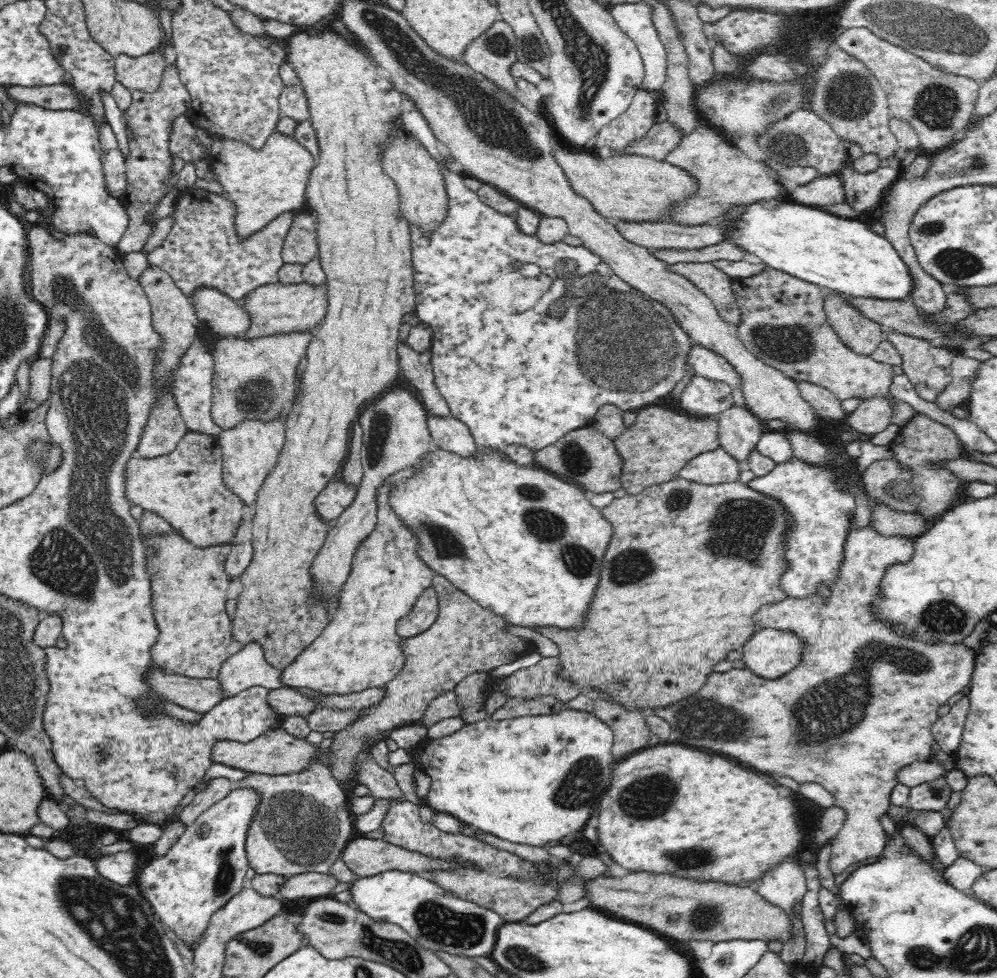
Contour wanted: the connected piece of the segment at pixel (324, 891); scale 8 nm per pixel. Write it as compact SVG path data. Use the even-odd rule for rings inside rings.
M303 872L285 877L278 889L278 896L287 898L287 900L304 897L311 899L330 897L330 890L337 883L327 873Z

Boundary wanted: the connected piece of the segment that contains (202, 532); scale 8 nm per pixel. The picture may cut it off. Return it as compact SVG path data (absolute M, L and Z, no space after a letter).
M188 429L170 454L156 456L156 458L133 456L126 462L122 471L124 497L131 505L141 506L164 517L172 528L184 533L184 537L198 547L234 541L236 531L244 522L242 516L245 515L246 504L224 483L224 477L222 477L223 453L221 451L219 436L209 436Z

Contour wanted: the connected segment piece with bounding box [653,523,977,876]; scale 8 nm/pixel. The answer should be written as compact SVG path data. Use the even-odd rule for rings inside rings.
M852 524L852 530L848 534L848 540L846 540L846 546L844 546L845 562L840 571L840 580L836 586L829 588L833 593L833 597L826 605L822 601L821 597L810 596L810 598L797 598L785 597L784 600L776 602L776 604L766 604L751 618L752 632L760 632L764 628L771 628L772 630L781 630L782 632L791 632L796 638L801 640L803 647L801 648L801 657L798 664L785 672L782 677L770 680L760 678L756 676L748 668L735 669L731 668L724 674L709 674L706 677L703 687L696 693L689 696L688 699L682 700L680 703L674 704L670 708L656 708L654 714L664 718L666 722L670 723L672 732L666 741L668 744L684 744L684 746L694 746L702 752L706 752L710 755L721 756L726 758L734 765L738 765L740 762L746 762L750 764L752 768L760 770L760 772L774 772L778 776L788 776L792 780L796 780L800 784L820 784L832 794L834 797L834 805L841 808L845 812L845 819L842 828L838 835L831 840L831 855L829 865L834 876L842 874L846 868L854 866L854 864L862 864L866 862L868 858L874 858L874 856L880 856L886 848L886 833L880 823L880 817L887 814L887 808L892 804L890 796L892 790L899 783L898 774L907 767L909 764L918 761L940 761L940 765L946 766L946 769L952 769L955 764L955 759L944 752L940 752L938 755L932 756L930 754L930 746L934 744L932 736L932 727L936 722L936 710L940 706L947 704L950 698L962 692L966 686L969 686L974 670L976 670L976 657L977 650L965 645L964 643L948 643L942 639L930 640L918 640L916 634L912 632L902 632L896 624L892 624L890 619L882 619L878 612L880 612L880 600L882 600L882 580L886 576L886 572L891 567L897 565L909 564L914 559L914 542L908 538L884 538L879 534L876 534L869 526L866 529L858 531L858 529Z

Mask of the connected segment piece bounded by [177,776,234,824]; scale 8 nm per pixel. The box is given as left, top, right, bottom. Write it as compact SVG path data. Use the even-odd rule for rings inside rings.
M224 776L208 781L205 788L195 794L192 802L177 813L177 818L182 819L182 821L186 820L188 824L191 823L210 806L228 796L228 793L232 792L233 789L230 779Z

